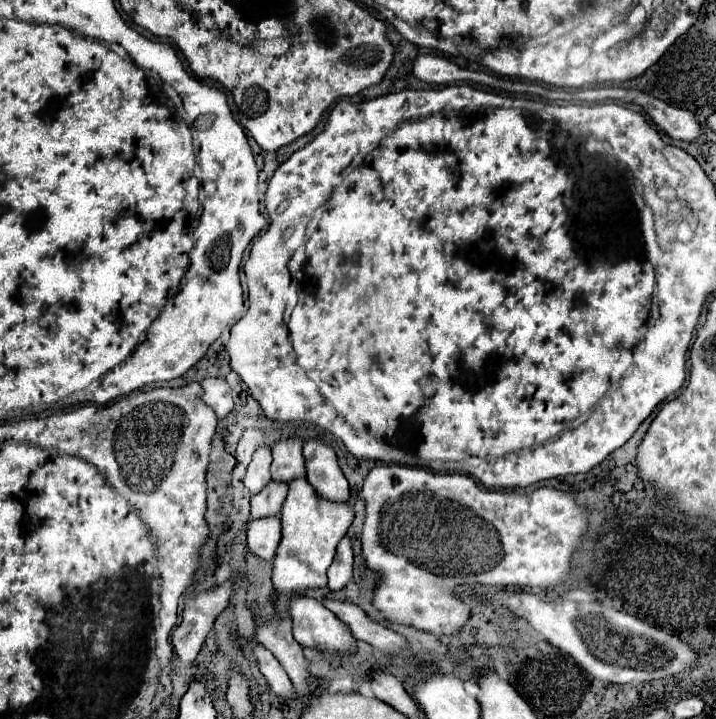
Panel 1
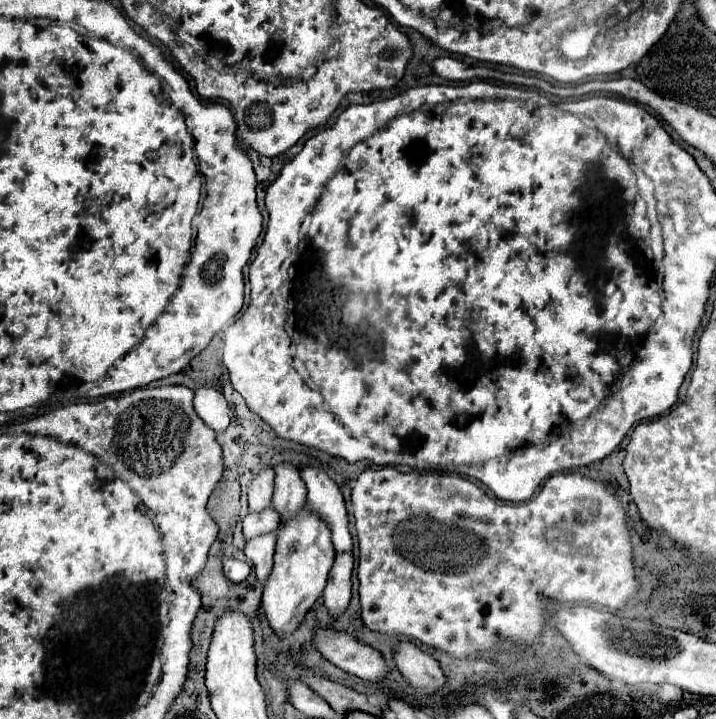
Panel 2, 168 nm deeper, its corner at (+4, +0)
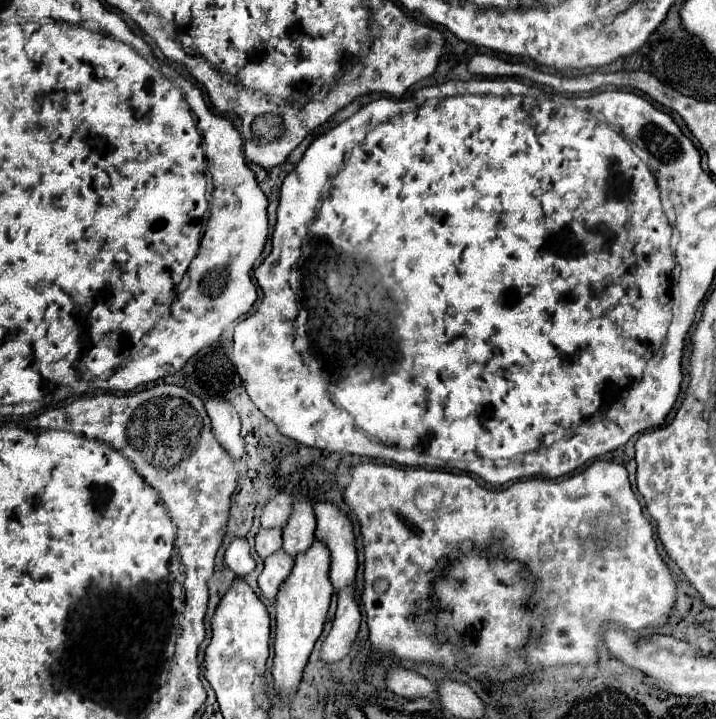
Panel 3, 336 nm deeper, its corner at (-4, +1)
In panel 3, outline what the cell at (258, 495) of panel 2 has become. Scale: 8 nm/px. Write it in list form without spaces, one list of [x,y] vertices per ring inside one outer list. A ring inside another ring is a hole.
[[[279,492],[273,496],[261,512],[261,526],[263,528],[283,528],[287,524],[287,516],[291,514],[291,500],[293,496],[289,492]]]

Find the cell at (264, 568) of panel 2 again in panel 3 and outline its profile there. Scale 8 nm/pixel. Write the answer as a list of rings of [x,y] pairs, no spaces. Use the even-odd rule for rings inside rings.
[[[277,550],[265,558],[265,568],[259,576],[259,588],[269,600],[275,598],[279,586],[289,576],[291,568],[293,568],[293,558],[283,550]]]

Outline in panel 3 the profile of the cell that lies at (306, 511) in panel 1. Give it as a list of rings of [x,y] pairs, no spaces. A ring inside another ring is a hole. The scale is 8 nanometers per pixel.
[[[315,540],[305,552],[295,556],[295,566],[291,574],[287,576],[285,584],[279,588],[275,606],[277,606],[277,632],[275,632],[275,660],[273,660],[273,678],[275,678],[275,688],[283,696],[291,696],[301,680],[303,668],[307,664],[307,658],[313,650],[315,640],[319,638],[329,600],[333,596],[333,584],[327,576],[329,572],[329,562],[331,554],[327,552],[325,544],[319,544]]]

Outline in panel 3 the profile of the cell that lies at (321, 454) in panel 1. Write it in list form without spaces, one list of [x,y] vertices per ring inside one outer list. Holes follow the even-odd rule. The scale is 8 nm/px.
[[[325,498],[315,500],[315,516],[317,516],[317,532],[315,536],[325,542],[331,550],[331,570],[329,578],[335,590],[345,588],[355,580],[357,572],[357,548],[355,534],[349,516],[337,508],[333,502]]]

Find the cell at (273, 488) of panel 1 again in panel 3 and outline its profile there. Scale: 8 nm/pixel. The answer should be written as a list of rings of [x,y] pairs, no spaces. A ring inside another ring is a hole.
[[[261,528],[255,536],[255,550],[261,558],[281,548],[281,528]]]

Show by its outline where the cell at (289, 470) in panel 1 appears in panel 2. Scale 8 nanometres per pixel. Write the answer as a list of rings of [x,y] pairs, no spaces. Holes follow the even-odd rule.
[[[277,465],[273,509],[281,513],[281,521],[295,517],[305,507],[305,495],[307,489],[299,475],[299,469],[293,465]]]

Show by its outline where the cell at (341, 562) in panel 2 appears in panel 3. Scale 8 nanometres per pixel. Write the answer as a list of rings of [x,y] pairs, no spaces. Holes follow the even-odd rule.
[[[349,584],[337,592],[339,604],[337,604],[335,620],[333,620],[331,632],[323,640],[323,650],[321,650],[321,658],[325,662],[339,662],[349,652],[357,636],[357,630],[361,624],[361,612],[359,612],[355,594],[357,594],[355,584]]]

